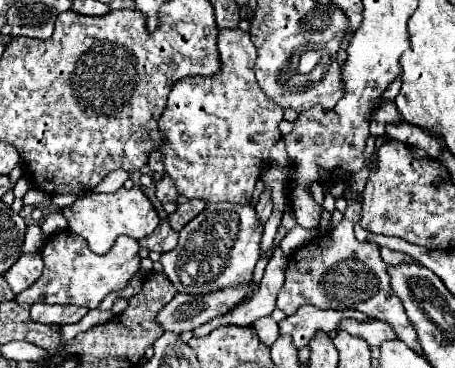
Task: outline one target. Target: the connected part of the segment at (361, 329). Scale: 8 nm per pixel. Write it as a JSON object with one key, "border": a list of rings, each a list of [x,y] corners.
{"border":[[[342,321],[340,329],[354,333],[362,339],[366,339],[372,347],[380,347],[384,341],[396,339],[394,329],[384,321],[370,321],[370,323],[356,323],[356,321]]]}

